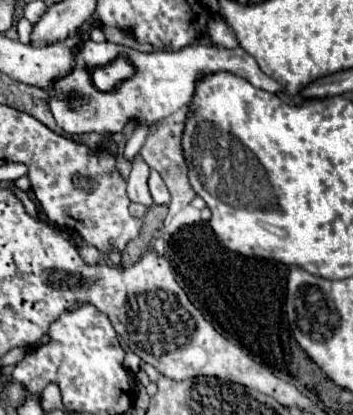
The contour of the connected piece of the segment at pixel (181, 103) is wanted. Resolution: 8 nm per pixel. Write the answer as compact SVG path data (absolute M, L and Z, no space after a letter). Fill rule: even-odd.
M84 41L76 55L74 71L68 77L62 77L60 81L56 81L56 85L48 91L52 97L50 109L52 109L52 115L56 117L56 123L70 135L90 133L90 131L112 135L112 133L120 133L128 121L136 121L136 123L146 121L146 123L154 125L158 121L172 117L176 111L186 109L196 93L196 83L200 79L220 73L220 71L240 75L240 77L248 79L254 87L270 91L270 93L282 91L282 87L276 81L272 81L272 77L268 77L258 67L254 57L250 53L246 53L242 47L226 49L226 47L218 47L210 41L202 41L202 43L194 43L194 45L188 45L178 51L158 51L156 49L152 53L140 53L130 47L114 45L108 41L104 41L104 43ZM122 53L128 55L130 63L136 67L136 73L130 79L122 81L112 93L98 91L92 85L90 71L94 67L112 63Z

